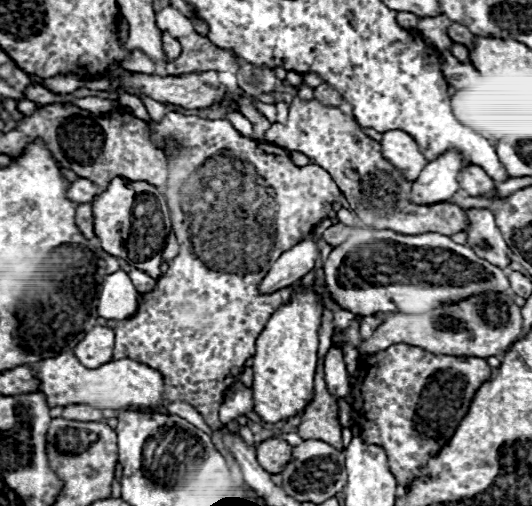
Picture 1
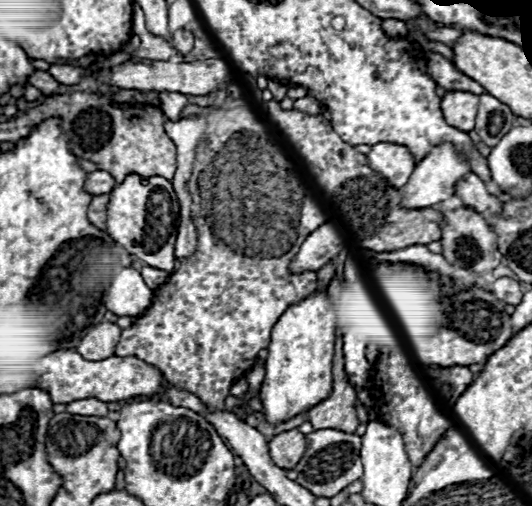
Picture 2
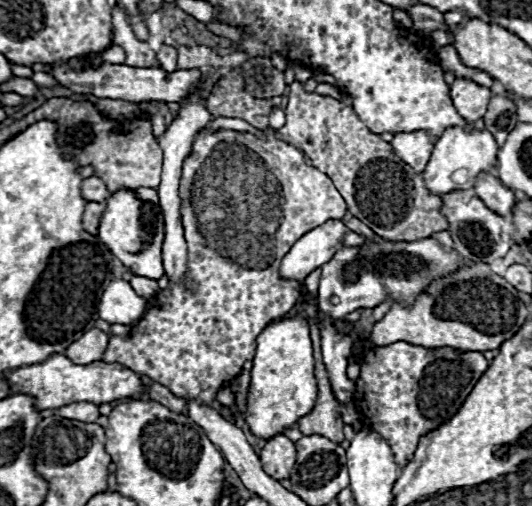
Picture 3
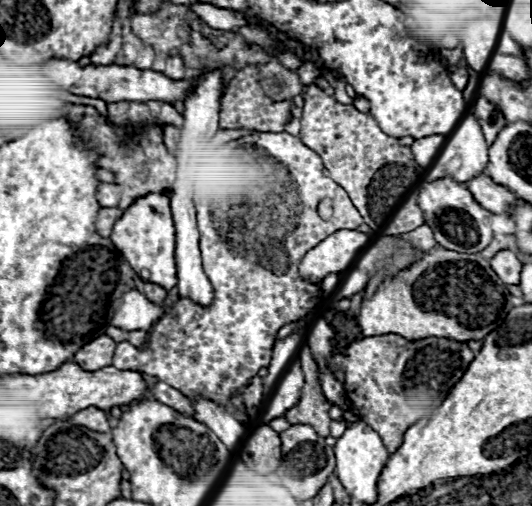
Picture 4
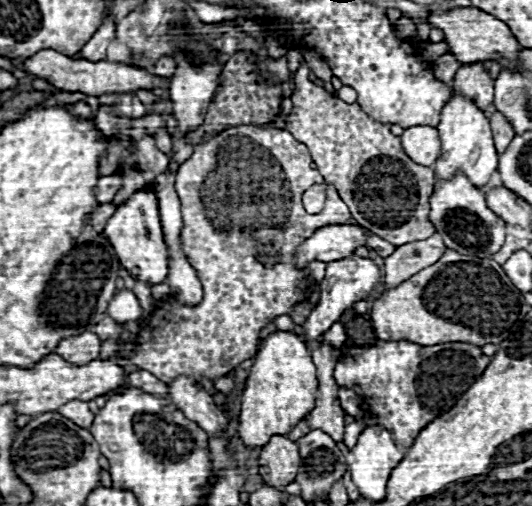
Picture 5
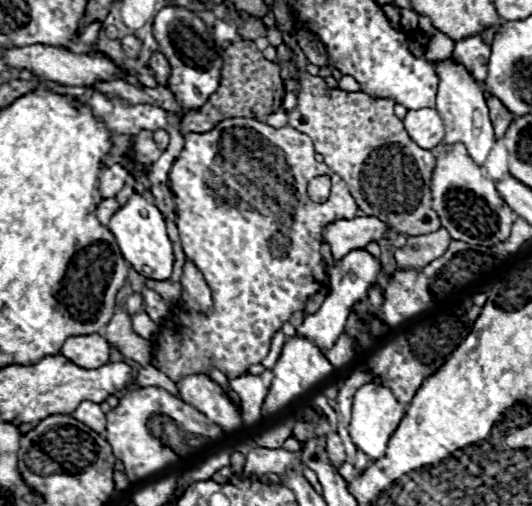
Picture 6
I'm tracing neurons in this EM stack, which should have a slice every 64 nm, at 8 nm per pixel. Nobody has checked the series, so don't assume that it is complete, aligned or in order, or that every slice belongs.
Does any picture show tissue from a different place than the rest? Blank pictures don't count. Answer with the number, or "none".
none

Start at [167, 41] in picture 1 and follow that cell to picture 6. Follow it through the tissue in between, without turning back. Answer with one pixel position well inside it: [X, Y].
[159, 63]

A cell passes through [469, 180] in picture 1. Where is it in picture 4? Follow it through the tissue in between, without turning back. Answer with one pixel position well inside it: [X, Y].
[493, 197]

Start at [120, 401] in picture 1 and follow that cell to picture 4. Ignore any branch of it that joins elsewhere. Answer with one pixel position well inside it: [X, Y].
[58, 395]

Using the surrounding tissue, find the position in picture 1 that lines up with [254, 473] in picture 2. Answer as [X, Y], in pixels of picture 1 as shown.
[246, 479]

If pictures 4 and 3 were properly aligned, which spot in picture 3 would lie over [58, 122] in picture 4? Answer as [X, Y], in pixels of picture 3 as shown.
[51, 119]

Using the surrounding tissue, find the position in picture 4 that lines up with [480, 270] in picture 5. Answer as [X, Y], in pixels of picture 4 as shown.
[465, 262]

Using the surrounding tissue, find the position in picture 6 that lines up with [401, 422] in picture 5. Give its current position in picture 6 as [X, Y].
[396, 383]

